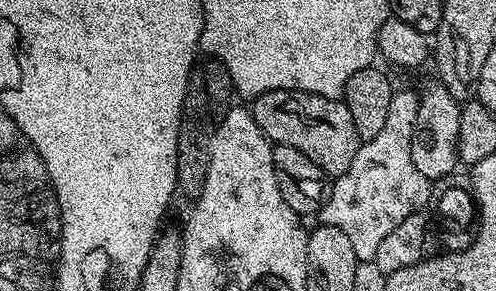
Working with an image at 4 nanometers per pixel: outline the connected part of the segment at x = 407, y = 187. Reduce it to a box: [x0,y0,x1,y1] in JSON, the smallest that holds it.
[319,89,431,262]

